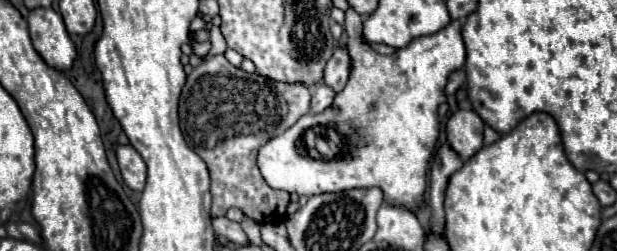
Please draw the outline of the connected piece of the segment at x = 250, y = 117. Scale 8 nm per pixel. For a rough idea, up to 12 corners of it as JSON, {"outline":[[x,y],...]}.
{"outline":[[223,54],[193,68],[179,120],[211,174],[211,218],[285,220],[257,152],[307,114],[303,82]]}

